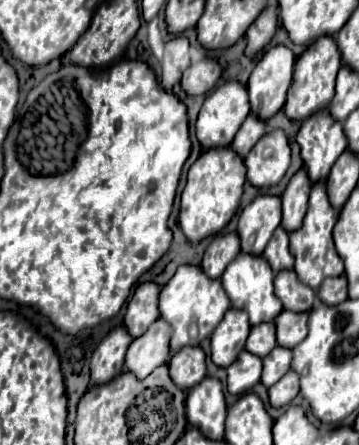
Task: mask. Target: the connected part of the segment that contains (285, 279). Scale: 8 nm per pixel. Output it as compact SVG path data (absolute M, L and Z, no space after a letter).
M294 271L278 273L274 279L274 287L276 287L276 295L284 303L286 311L294 311L294 313L312 311L312 307L316 303L316 293L308 285L302 285L302 281L298 281Z

